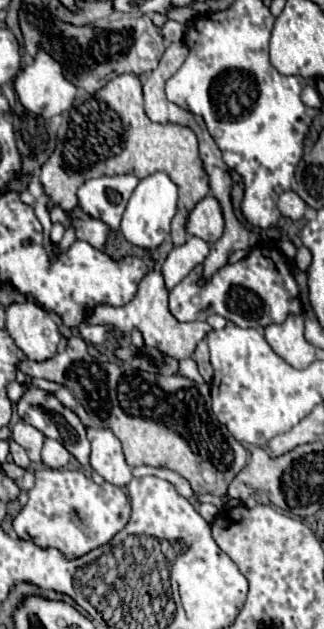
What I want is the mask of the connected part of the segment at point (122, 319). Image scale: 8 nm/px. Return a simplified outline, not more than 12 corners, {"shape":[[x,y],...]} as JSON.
{"shape":[[160,270],[148,272],[126,306],[96,306],[86,320],[116,334],[138,328],[148,346],[190,358],[212,332],[178,322]]}

